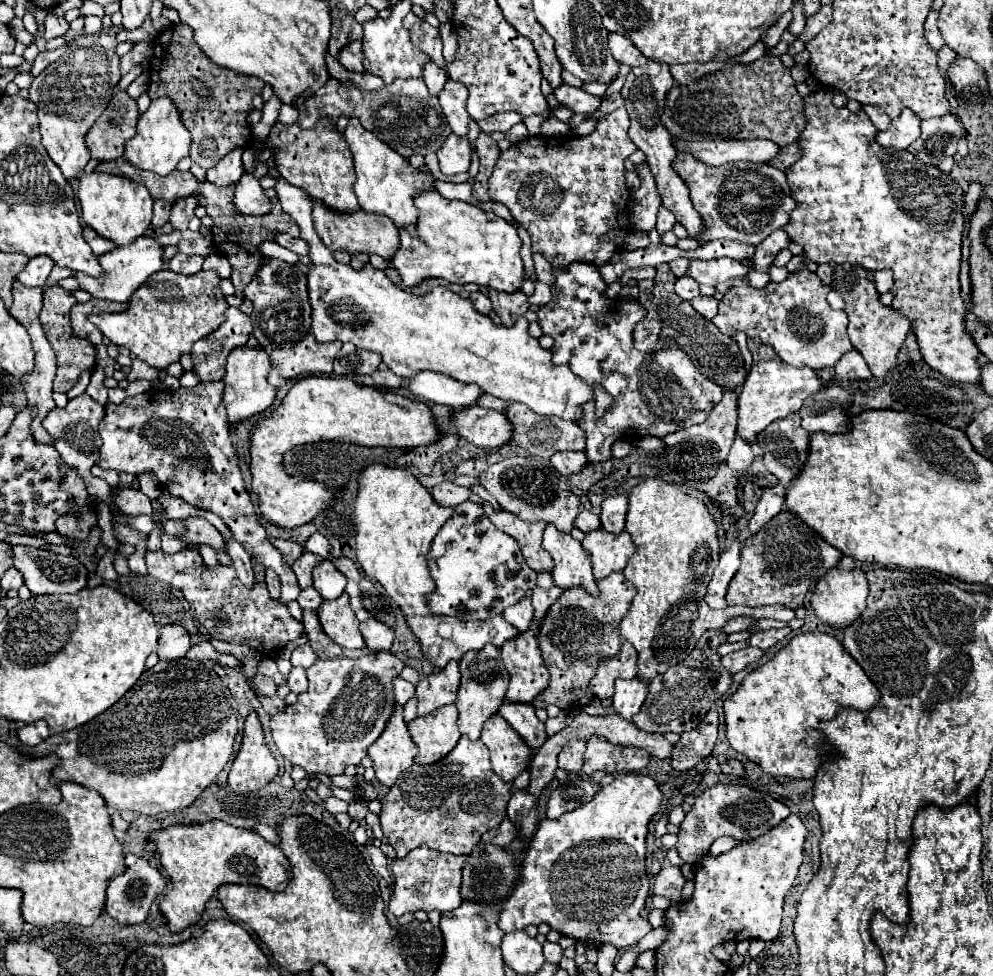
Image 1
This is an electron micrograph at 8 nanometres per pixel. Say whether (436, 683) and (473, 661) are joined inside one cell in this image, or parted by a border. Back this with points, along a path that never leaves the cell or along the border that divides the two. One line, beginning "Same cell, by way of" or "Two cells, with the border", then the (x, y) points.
Two cells, with the border (455, 704), (461, 682), (459, 661)

